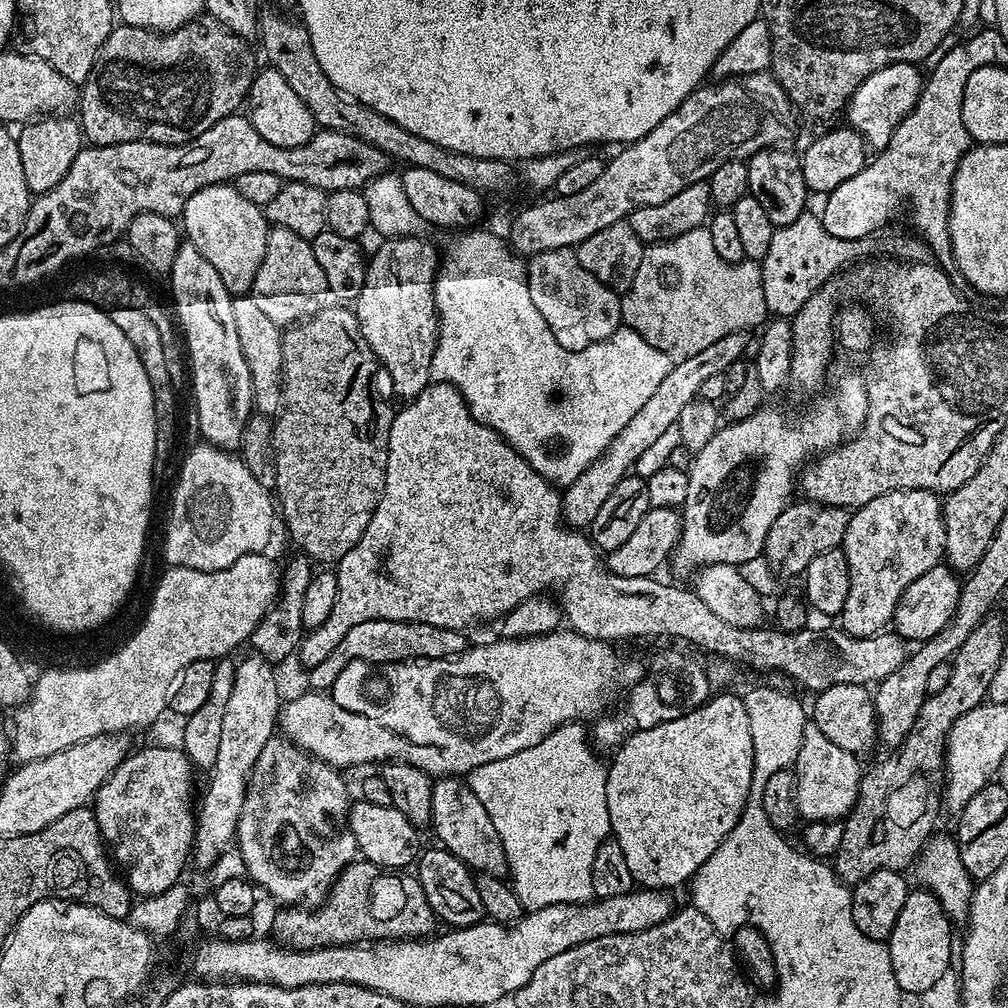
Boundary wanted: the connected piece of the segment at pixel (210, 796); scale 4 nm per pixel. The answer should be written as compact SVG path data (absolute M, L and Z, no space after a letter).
M248 654L236 665L234 674L234 690L230 690L230 699L226 705L226 714L222 721L222 735L218 746L218 758L214 758L214 766L210 770L212 776L208 780L208 789L204 792L204 801L199 801L198 817L196 820L196 838L192 845L191 863L197 864L201 870L207 870L222 853L230 848L236 839L238 814L242 812L242 802L248 789L248 776L252 773L254 762L258 754L262 754L262 746L272 739L278 728L278 717L282 701L278 696L277 687L274 686L273 661L259 654Z

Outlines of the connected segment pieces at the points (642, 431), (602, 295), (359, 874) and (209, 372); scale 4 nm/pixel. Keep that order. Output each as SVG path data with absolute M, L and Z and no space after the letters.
M747 331L728 333L724 338L711 343L706 350L691 355L685 361L673 363L670 374L666 374L666 378L662 378L658 390L654 390L653 396L642 405L642 410L638 410L638 414L634 414L634 418L630 420L626 430L622 430L622 434L618 434L618 438L614 438L614 442L610 442L607 450L569 488L563 489L562 515L565 525L577 530L584 530L591 526L598 510L602 507L602 502L606 502L606 498L610 498L610 490L614 490L614 486L618 486L621 478L629 475L636 459L665 430L675 425L678 414L682 414L682 410L686 407L686 402L699 397L702 382L706 382L706 378L710 374L723 374L732 362L742 359L745 355L743 352L748 348L748 335Z
M573 249L546 250L531 257L526 267L530 298L538 314L546 318L553 332L557 334L573 332L574 335L581 336L581 341L595 342L610 338L610 334L614 334L622 327L621 297L614 289L598 282L598 278L594 278L590 270L582 267Z
M360 858L348 864L332 887L323 904L309 910L304 906L284 906L272 920L271 935L285 948L336 948L340 944L361 942L391 942L393 940L418 940L433 935L432 927L438 924L436 911L430 906L420 881L412 874L401 874L396 870L385 870Z
M187 242L181 243L174 258L170 279L172 296L176 299L175 319L186 345L192 392L196 395L196 420L204 435L201 437L215 448L239 449L244 427L253 416L254 409L250 366L246 366L246 354L242 354L238 330L234 327L233 295L226 290L226 286L222 286L218 270L214 270L214 266L198 254L196 247Z

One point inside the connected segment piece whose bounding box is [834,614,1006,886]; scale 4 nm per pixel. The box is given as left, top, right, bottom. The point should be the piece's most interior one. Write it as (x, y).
(900, 798)

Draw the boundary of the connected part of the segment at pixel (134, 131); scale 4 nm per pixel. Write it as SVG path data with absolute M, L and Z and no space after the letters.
M207 14L197 16L195 20L183 24L182 27L173 32L151 32L145 28L135 28L126 23L113 27L112 33L106 38L106 42L102 42L94 66L78 92L78 109L80 108L78 119L81 128L84 129L85 141L92 146L138 142L139 140L149 140L155 144L188 144L194 138L198 138L198 134L206 134L206 130L210 130L210 126L214 126L214 122L233 115L239 109L236 107L239 104L241 107L248 99L252 79L255 78L258 71L256 56L252 53L252 48L248 44L251 43L245 37L234 34L226 26L222 26L222 22L218 22L213 16Z

